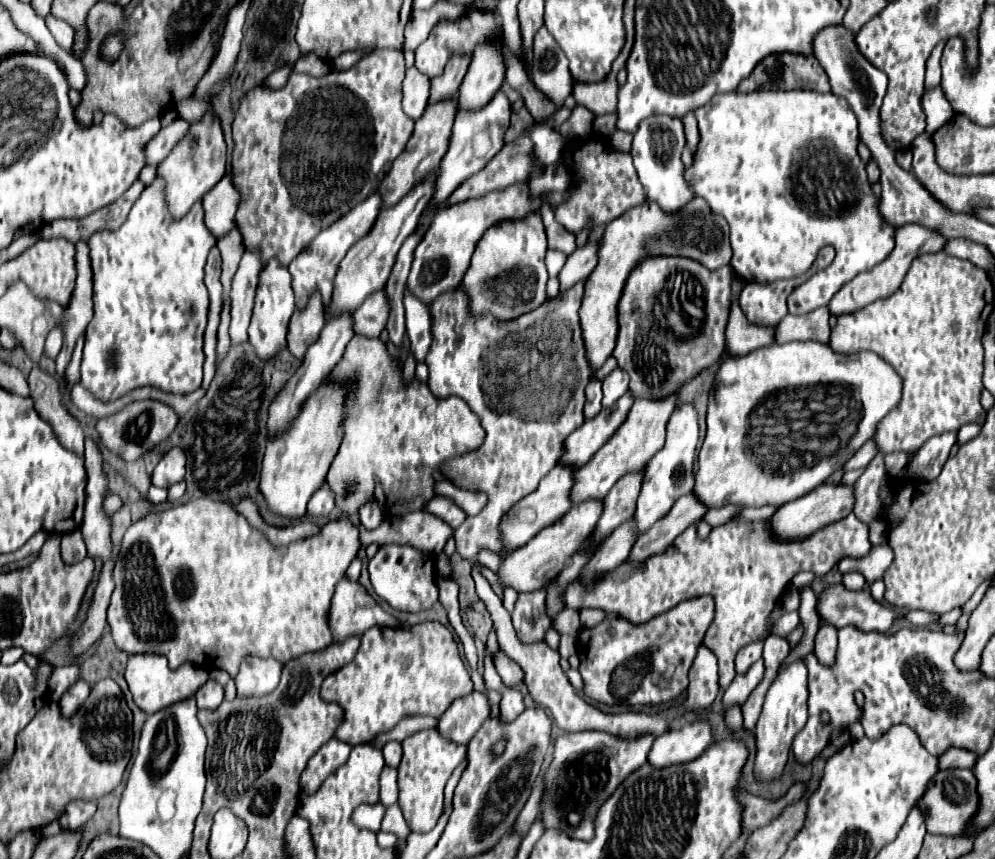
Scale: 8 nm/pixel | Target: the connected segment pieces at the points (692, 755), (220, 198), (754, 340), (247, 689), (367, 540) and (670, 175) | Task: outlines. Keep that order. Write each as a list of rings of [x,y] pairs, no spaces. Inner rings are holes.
[[[692,723],[680,729],[670,729],[668,733],[654,739],[654,745],[648,753],[648,763],[652,763],[652,767],[686,763],[700,757],[710,743],[712,731],[706,723]]]
[[[226,175],[212,191],[202,197],[204,205],[204,223],[216,239],[226,235],[236,227],[234,213],[238,207],[238,191],[232,187],[230,175]]]
[[[734,277],[731,291],[732,309],[730,309],[728,327],[726,327],[726,349],[734,355],[746,355],[756,347],[772,345],[774,331],[776,331],[772,327],[760,327],[746,321],[739,305],[742,288],[737,277]]]
[[[248,657],[240,665],[236,681],[238,697],[256,697],[256,695],[268,695],[276,689],[282,673],[282,663],[276,659],[260,659],[260,657]]]
[[[428,511],[406,513],[404,517],[388,517],[378,529],[368,531],[360,527],[362,545],[410,545],[428,553],[442,553],[446,541],[454,535],[454,529]]]
[[[652,115],[646,121],[642,121],[632,141],[632,157],[634,167],[638,171],[638,179],[648,199],[658,203],[658,207],[668,213],[680,211],[680,207],[684,207],[684,203],[690,203],[694,197],[684,179],[684,163],[680,159],[684,145],[686,139],[682,119],[672,119],[668,115]]]

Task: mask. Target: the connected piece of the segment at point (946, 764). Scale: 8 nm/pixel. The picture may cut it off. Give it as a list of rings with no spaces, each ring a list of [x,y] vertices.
[[[950,747],[944,755],[940,755],[938,765],[940,765],[940,769],[950,769],[950,767],[972,769],[976,759],[978,759],[978,755],[972,753],[972,751],[964,751],[960,747]]]

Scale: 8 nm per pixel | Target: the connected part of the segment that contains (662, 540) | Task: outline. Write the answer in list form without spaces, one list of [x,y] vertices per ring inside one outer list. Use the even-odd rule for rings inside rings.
[[[684,495],[674,503],[668,515],[660,517],[652,529],[638,537],[626,563],[642,563],[644,559],[658,555],[660,551],[664,551],[664,547],[672,543],[672,539],[676,539],[676,535],[680,535],[686,527],[698,523],[706,511],[708,509],[694,495]]]

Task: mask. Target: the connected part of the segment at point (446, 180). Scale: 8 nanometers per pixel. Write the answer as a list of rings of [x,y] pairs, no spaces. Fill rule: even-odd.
[[[498,91],[496,99],[492,99],[480,111],[460,111],[460,113],[457,113],[452,127],[452,137],[450,137],[448,151],[444,153],[444,159],[438,165],[434,195],[428,201],[420,219],[432,215],[440,205],[444,205],[460,183],[464,183],[468,177],[478,173],[498,153],[498,149],[504,145],[504,133],[510,125],[510,116],[511,104],[502,91]]]

